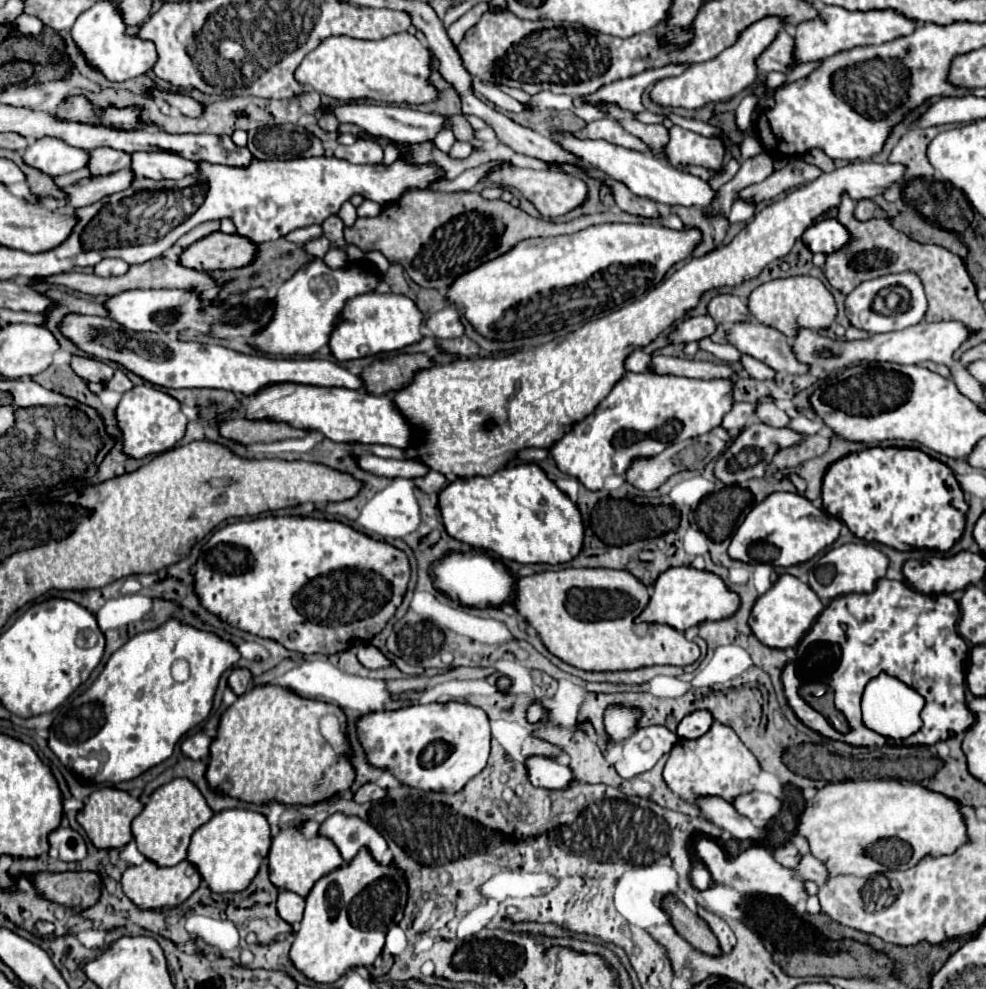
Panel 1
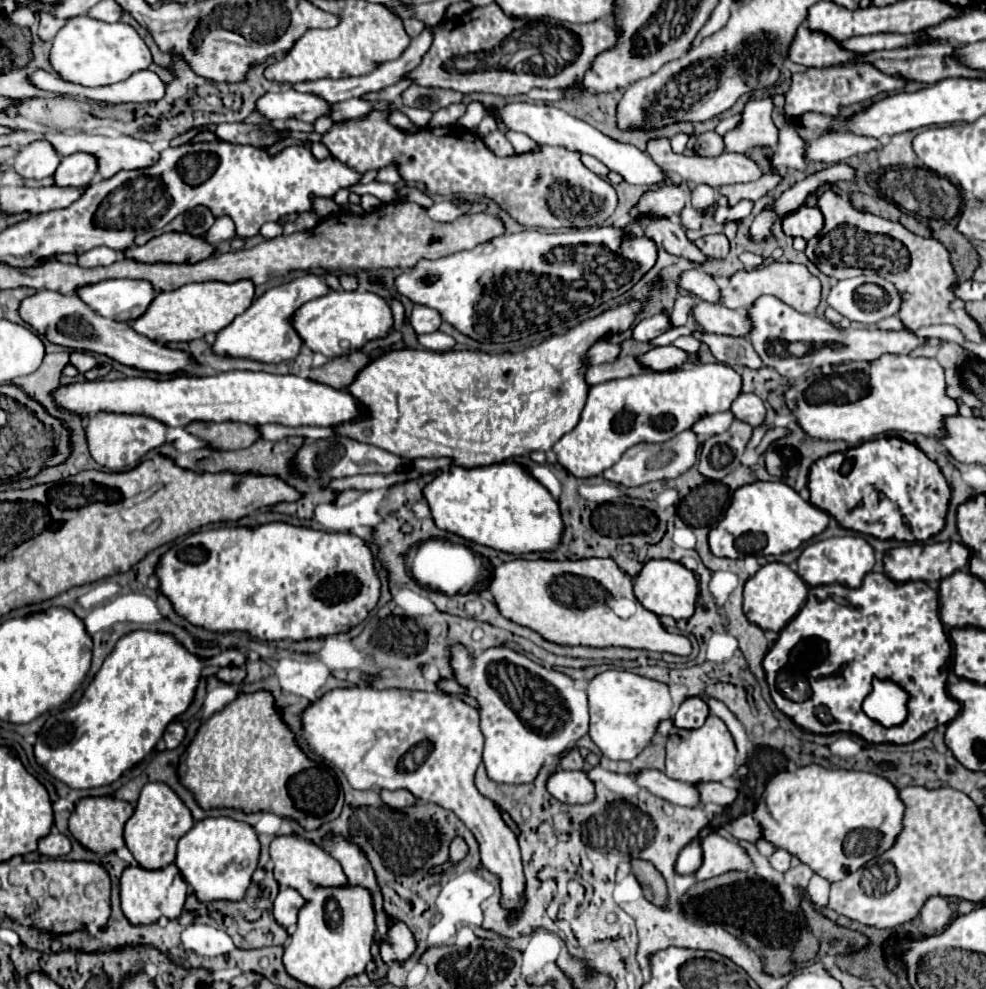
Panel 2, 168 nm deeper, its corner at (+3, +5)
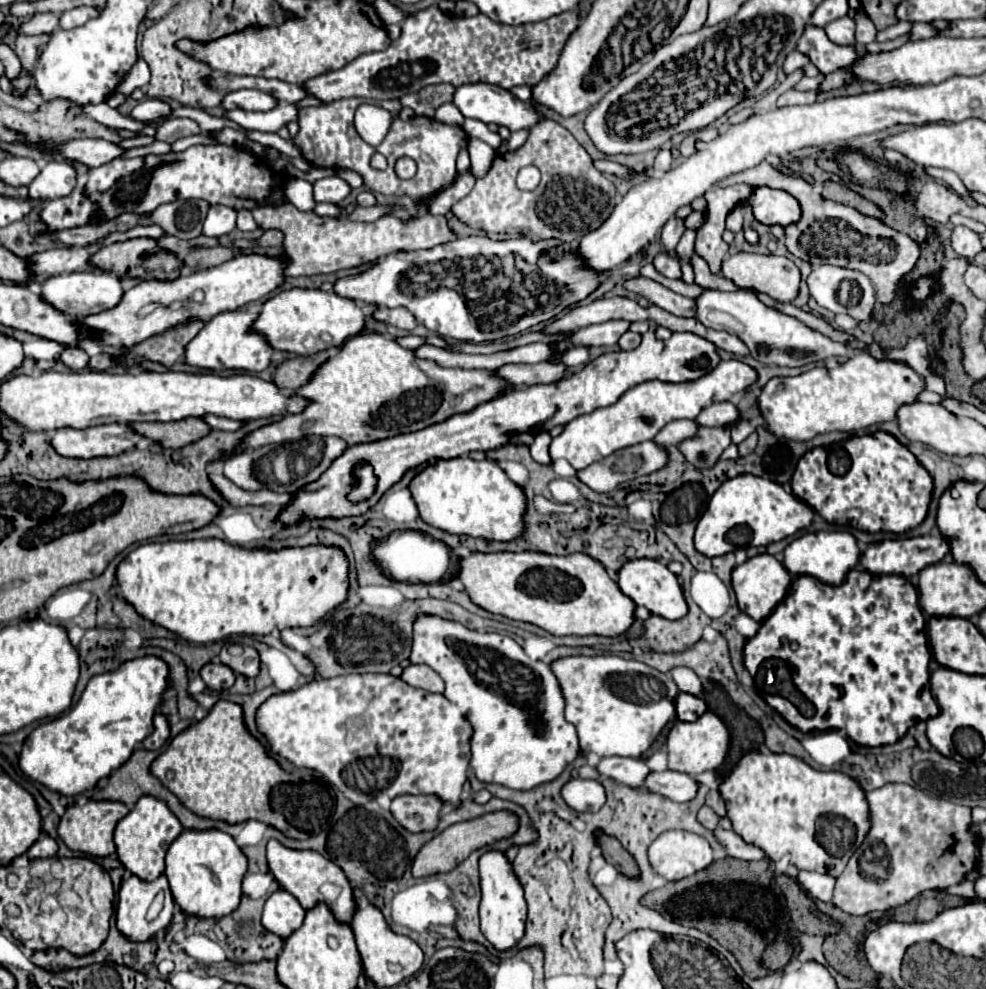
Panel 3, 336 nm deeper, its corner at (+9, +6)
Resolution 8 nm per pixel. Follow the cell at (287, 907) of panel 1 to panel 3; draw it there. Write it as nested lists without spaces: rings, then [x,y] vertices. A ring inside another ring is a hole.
[[[277,890],[267,898],[261,922],[269,932],[285,940],[303,924],[303,918],[305,910],[297,902],[297,898],[287,890]]]

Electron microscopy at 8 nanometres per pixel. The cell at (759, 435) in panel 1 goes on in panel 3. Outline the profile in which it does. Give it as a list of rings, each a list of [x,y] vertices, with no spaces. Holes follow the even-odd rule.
[[[699,428],[695,436],[681,442],[679,450],[695,468],[703,470],[713,466],[729,444],[729,428]]]

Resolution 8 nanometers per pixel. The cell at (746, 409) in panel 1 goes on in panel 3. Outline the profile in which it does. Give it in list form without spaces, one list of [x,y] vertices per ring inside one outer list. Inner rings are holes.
[[[677,420],[677,422],[669,422],[667,426],[663,426],[653,442],[659,446],[671,446],[671,444],[679,444],[681,440],[693,436],[697,432],[697,426],[693,426],[693,420],[685,422],[685,420]]]

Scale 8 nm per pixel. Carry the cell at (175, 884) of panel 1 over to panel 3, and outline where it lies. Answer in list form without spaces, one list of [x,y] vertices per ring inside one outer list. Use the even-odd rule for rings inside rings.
[[[131,876],[129,880],[123,880],[121,890],[119,890],[117,930],[119,930],[127,940],[131,940],[131,942],[147,942],[147,940],[153,938],[159,930],[165,930],[165,928],[171,924],[173,908],[175,908],[175,902],[173,902],[173,896],[171,896],[171,890],[169,890],[169,882],[167,882],[165,876],[159,876],[155,882],[143,882],[143,880],[139,880],[137,876]],[[159,892],[165,892],[165,906],[163,906],[161,914],[157,916],[157,920],[149,922],[145,916],[147,916],[147,910],[149,910],[153,898],[155,898]]]

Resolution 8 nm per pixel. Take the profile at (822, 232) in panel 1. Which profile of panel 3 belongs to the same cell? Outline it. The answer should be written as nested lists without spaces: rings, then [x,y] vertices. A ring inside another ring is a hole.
[[[757,186],[753,188],[749,202],[753,208],[753,216],[767,226],[771,224],[787,226],[789,222],[797,222],[797,218],[801,216],[799,202],[785,190]]]

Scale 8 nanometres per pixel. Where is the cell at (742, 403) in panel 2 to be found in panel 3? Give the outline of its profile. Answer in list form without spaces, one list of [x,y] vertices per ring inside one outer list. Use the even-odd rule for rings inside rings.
[[[717,402],[713,406],[703,408],[699,412],[699,416],[695,418],[695,422],[699,426],[707,426],[707,428],[731,426],[737,420],[737,416],[739,416],[739,412],[737,412],[737,408],[731,402]]]

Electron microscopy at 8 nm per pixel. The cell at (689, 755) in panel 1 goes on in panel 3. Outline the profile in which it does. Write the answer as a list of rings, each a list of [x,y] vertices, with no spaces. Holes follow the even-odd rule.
[[[705,712],[695,722],[677,722],[667,738],[667,756],[669,756],[669,768],[685,772],[689,776],[697,776],[707,770],[715,770],[723,764],[727,752],[729,752],[729,730],[723,724],[723,720],[713,714]]]

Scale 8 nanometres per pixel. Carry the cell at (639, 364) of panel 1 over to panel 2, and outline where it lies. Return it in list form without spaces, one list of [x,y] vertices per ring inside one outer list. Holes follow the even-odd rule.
[[[599,341],[591,351],[587,353],[587,361],[591,365],[601,365],[601,363],[613,363],[621,355],[621,345],[611,343],[611,341]]]

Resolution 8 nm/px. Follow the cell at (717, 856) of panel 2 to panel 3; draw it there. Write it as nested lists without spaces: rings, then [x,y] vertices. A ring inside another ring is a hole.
[[[669,830],[657,836],[651,842],[647,856],[653,870],[665,880],[681,880],[713,862],[709,842],[683,830]]]

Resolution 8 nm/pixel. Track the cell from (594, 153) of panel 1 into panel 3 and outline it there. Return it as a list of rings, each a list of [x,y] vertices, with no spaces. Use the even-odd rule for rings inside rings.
[[[485,82],[457,86],[455,94],[453,94],[453,104],[461,110],[461,114],[465,118],[475,118],[475,120],[481,120],[485,124],[489,124],[489,122],[501,124],[501,126],[507,126],[511,132],[521,130],[521,128],[531,128],[541,120],[539,112],[529,102],[521,102],[509,90],[503,90],[499,86],[485,84]]]

